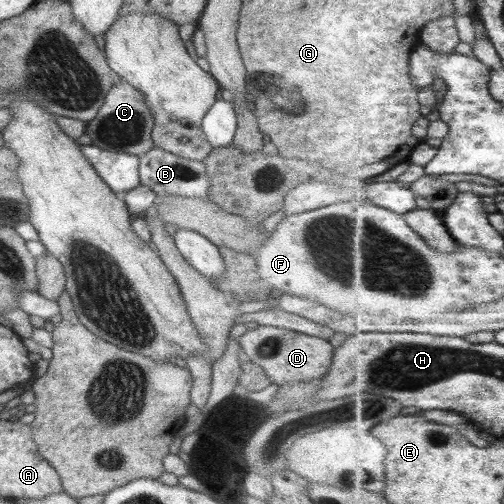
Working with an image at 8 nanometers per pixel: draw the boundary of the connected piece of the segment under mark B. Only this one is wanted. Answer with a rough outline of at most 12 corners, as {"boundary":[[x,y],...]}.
{"boundary":[[151,147],[140,185],[156,196],[207,200],[202,161]]}

